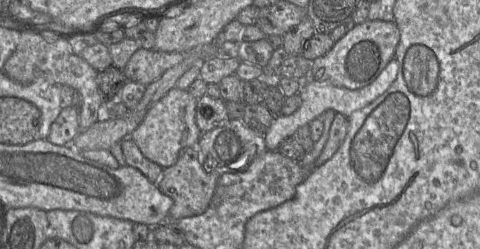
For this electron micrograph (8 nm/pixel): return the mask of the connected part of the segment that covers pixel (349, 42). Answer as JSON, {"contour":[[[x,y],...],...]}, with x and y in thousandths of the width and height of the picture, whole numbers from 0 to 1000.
{"contour":[[[765,80],[698,169],[675,225],[650,245],[646,313],[660,329],[685,329],[696,345],[748,357],[779,325],[821,229],[833,161],[823,88]]]}

